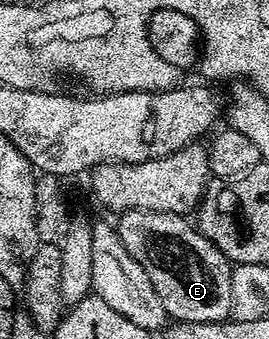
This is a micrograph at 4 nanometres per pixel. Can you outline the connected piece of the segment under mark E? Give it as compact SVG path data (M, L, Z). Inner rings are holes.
M124 210L118 215L117 229L119 231L119 239L121 244L125 244L125 248L129 252L129 256L133 256L133 260L137 260L145 268L145 272L149 276L149 280L153 284L153 288L157 292L157 296L161 296L161 304L166 308L168 315L177 322L226 322L232 317L231 305L233 304L233 280L231 279L232 261L219 251L218 245L214 241L210 242L205 235L199 230L194 230L187 223L188 219L181 214L166 214L165 212L153 212L152 210Z

